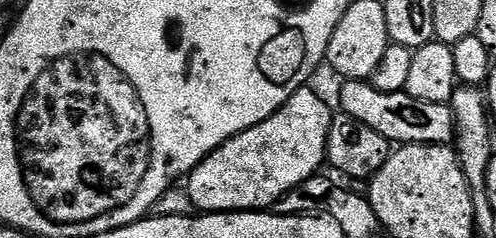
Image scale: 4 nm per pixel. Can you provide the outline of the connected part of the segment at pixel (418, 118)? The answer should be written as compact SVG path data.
M349 79L340 91L339 110L343 114L354 117L354 121L362 121L374 129L374 133L382 133L393 145L406 143L442 143L451 144L456 138L456 122L451 106L438 101L418 101L418 97L410 97L403 90L398 93L382 93L374 89L371 82L362 79Z

